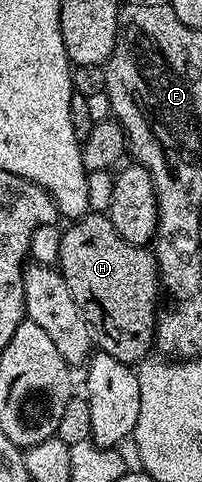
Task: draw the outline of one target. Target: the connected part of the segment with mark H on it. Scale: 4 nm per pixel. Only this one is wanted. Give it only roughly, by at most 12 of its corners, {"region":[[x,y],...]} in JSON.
{"region":[[105,213],[62,229],[56,265],[126,367],[156,345],[158,258]]}

